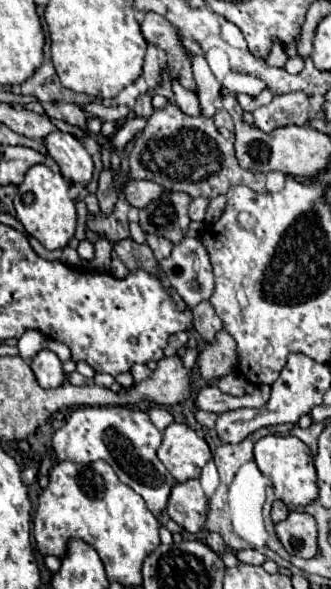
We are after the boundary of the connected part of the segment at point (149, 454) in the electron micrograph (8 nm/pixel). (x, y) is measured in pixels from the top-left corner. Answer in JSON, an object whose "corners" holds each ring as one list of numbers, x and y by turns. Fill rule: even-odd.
{"corners":[[83,406,75,410,63,428,53,436,53,450,57,460,69,460,77,464,89,464,95,460,105,460,119,480,135,490,147,504,147,508,159,516,167,506,173,476,167,472,163,462,157,458,157,448,163,434,149,422,145,410,127,406]]}

